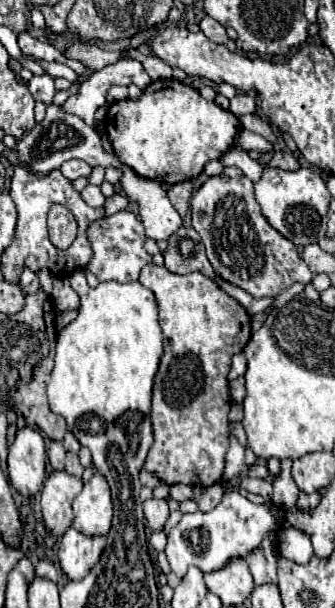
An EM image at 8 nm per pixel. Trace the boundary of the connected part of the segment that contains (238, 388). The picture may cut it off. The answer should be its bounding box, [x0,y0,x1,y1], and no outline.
[229,377,245,405]

